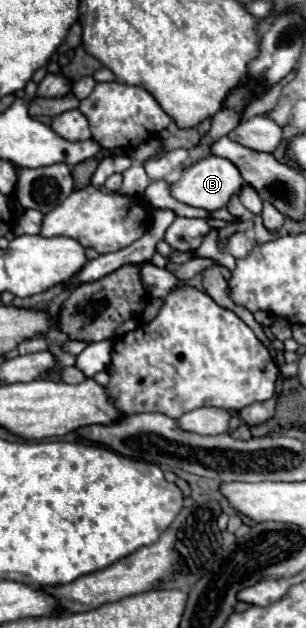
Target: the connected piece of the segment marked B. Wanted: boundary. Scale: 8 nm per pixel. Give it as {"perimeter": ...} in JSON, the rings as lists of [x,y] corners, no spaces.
{"perimeter":[[[209,156],[209,158],[203,158],[199,162],[195,162],[193,166],[183,166],[181,172],[179,172],[179,178],[177,182],[173,182],[169,186],[171,190],[171,196],[183,204],[189,204],[189,206],[195,206],[195,208],[205,208],[209,212],[213,210],[219,210],[219,208],[225,208],[229,198],[233,194],[239,192],[241,188],[241,176],[239,176],[239,170],[233,166],[233,162],[225,160],[225,158],[217,158],[217,156]]]}

